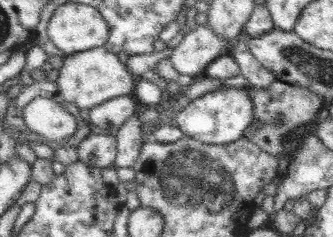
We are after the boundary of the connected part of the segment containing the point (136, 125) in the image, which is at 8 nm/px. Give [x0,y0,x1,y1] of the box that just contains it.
[113,111,143,169]

